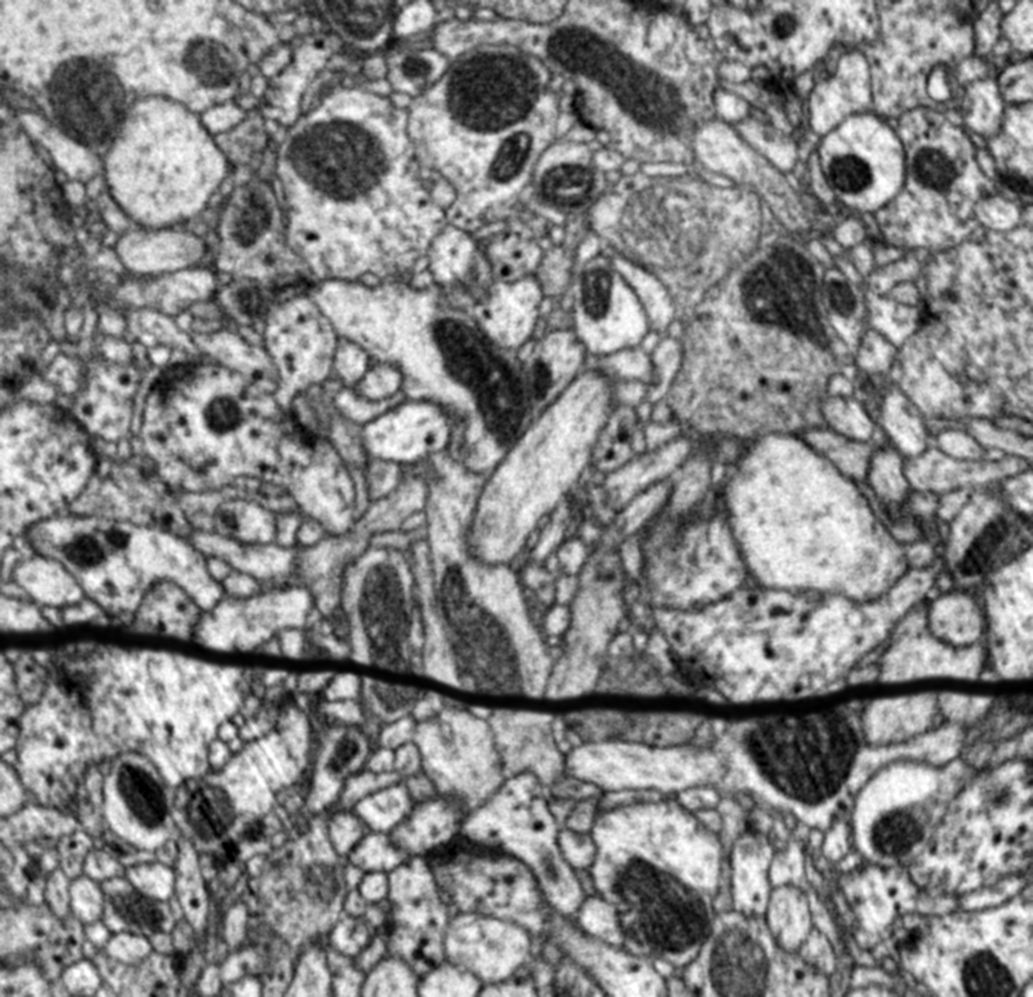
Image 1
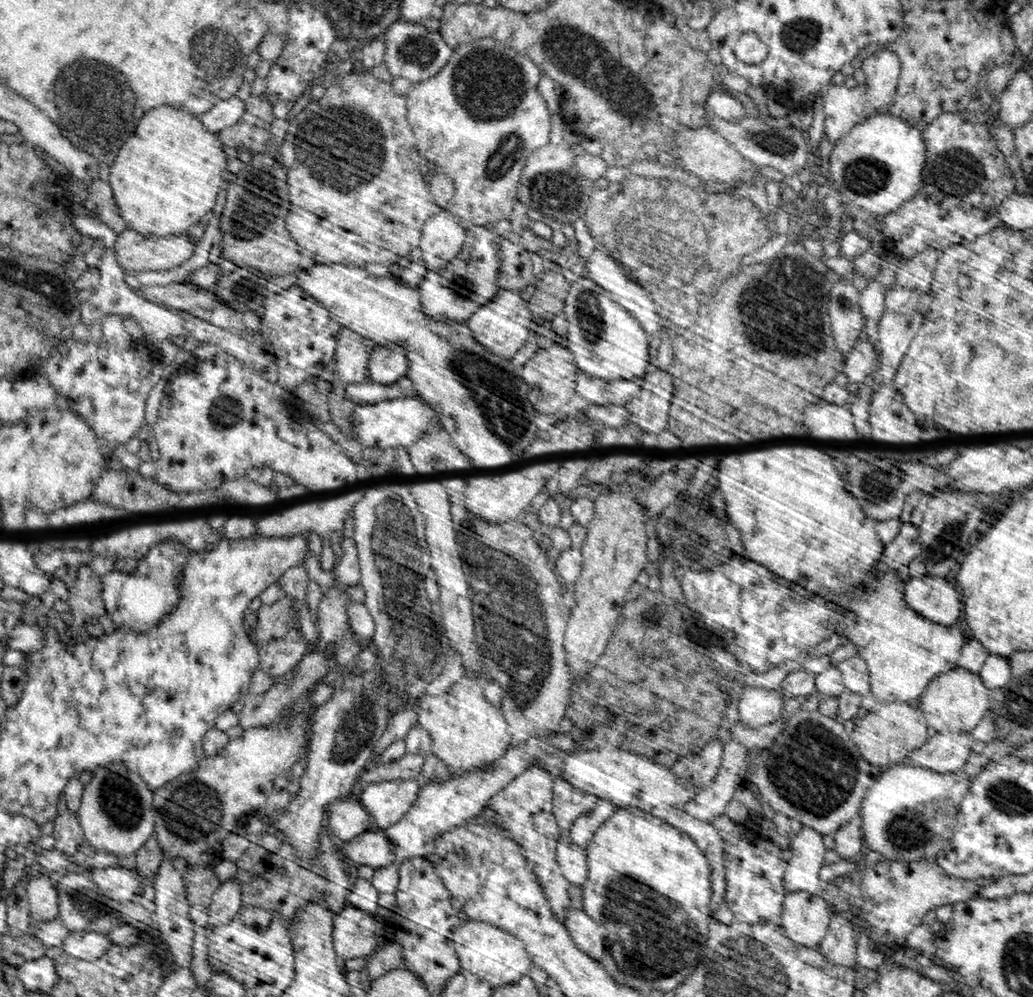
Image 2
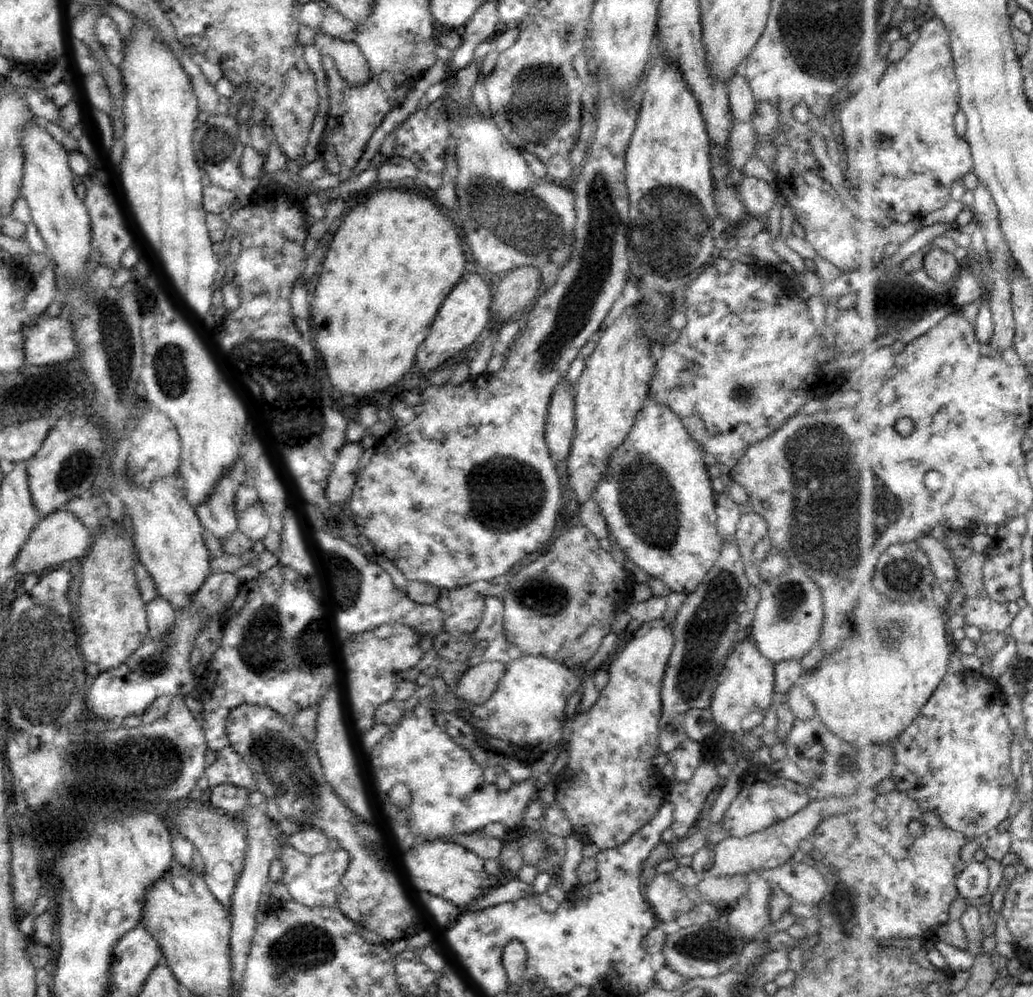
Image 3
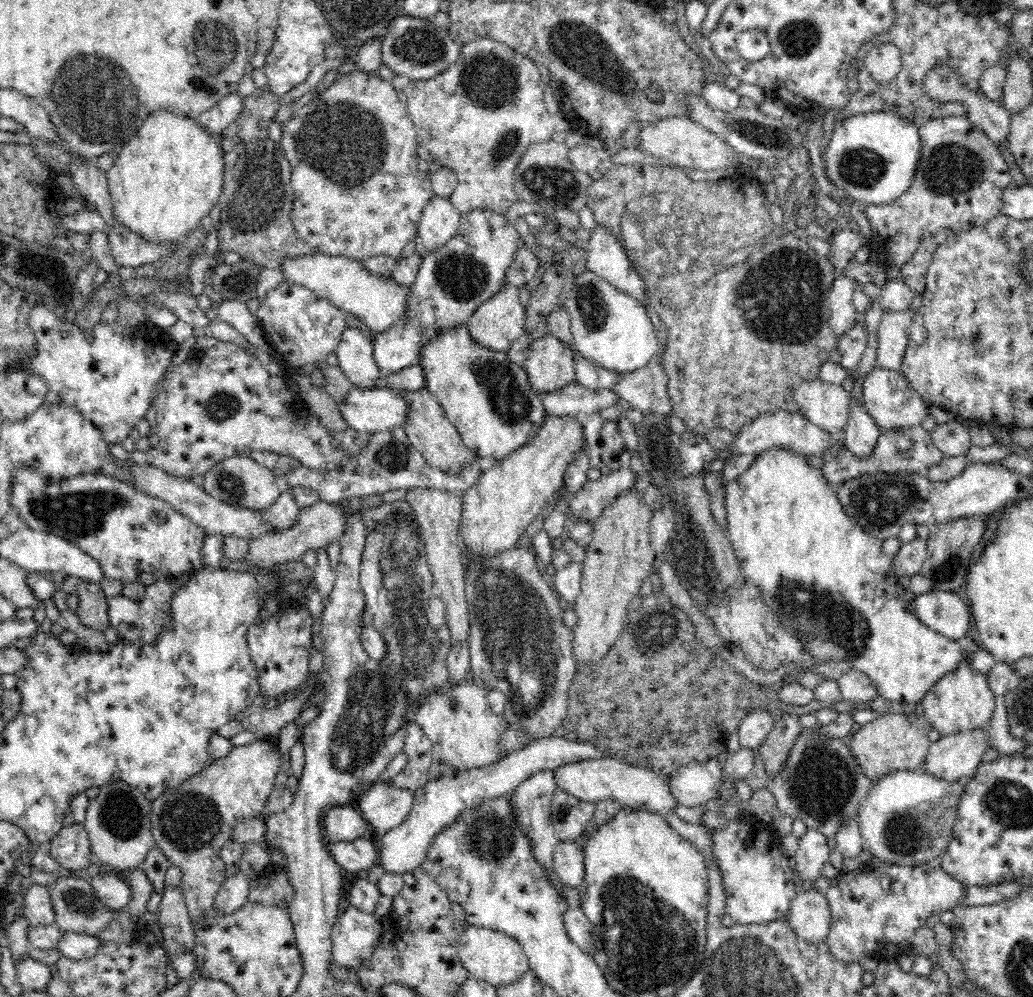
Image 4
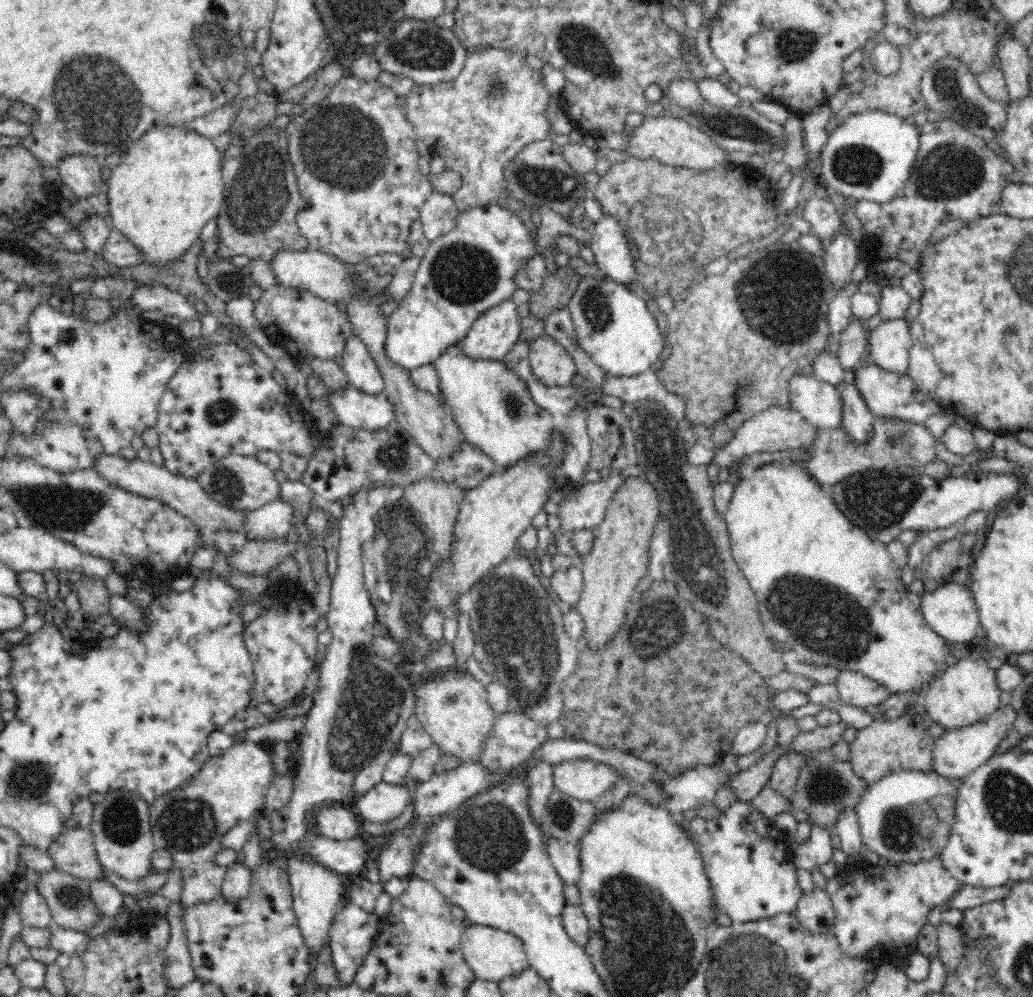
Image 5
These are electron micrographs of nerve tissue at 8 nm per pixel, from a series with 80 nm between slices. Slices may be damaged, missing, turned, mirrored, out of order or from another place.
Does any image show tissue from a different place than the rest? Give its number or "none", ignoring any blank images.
3

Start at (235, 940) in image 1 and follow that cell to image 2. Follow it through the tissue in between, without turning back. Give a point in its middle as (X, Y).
(228, 901)

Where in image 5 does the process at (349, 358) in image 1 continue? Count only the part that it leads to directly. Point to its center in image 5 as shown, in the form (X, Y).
(362, 373)

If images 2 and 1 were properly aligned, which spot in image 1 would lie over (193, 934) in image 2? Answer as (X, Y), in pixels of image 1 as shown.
(213, 936)

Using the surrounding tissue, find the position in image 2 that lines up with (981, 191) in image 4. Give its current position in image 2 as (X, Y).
(982, 198)

